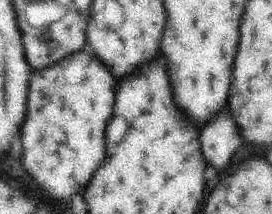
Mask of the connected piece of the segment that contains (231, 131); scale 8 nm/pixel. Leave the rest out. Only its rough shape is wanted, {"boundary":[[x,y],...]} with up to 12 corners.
{"boundary":[[229,108],[201,132],[209,164],[227,168],[243,144]]}

